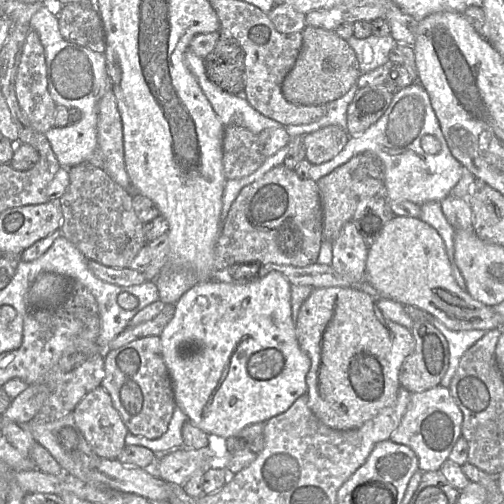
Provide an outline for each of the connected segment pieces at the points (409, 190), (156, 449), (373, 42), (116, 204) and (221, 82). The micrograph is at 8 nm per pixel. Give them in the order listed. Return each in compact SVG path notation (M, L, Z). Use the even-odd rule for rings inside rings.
M417 81L392 94L385 113L362 135L350 137L342 151L331 160L312 164L309 179L317 182L353 156L370 152L377 155L384 166L384 196L389 200L408 200L420 206L422 221L434 228L442 238L450 265L455 261L455 229L447 221L441 201L463 175L463 166L452 155L429 95Z
M176 408L167 431L161 437L151 440L128 432L125 442L127 445L143 446L156 454L164 454L176 449L182 449L184 448L182 427L187 420L187 415L181 409Z
M371 35L366 39L354 36L347 40L359 63L360 74L365 74L389 62L389 53L397 43L392 36Z
M83 163L68 172L70 182L59 199L63 214L60 233L88 260L108 267L129 267L147 244L144 224L133 207L133 196L114 182L103 169L92 164Z
M220 35L204 61L207 77L223 91L245 98L244 51L230 36Z

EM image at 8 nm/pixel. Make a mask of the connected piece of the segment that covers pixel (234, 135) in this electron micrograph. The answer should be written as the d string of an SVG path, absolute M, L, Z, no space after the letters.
M235 124L224 127L223 169L227 179L241 179L253 173L264 162L258 135Z

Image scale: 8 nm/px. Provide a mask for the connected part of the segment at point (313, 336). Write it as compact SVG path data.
M314 288L301 305L295 320L299 345L311 361L306 375L308 406L323 424L332 429L359 428L393 404L401 387L400 367L414 350L415 340L411 330L385 317L377 306L377 299L355 288Z

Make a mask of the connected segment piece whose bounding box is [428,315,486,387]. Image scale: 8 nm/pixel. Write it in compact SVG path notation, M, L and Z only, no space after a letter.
M429 315L428 322L434 325L446 338L449 348L449 365L440 381L443 387L449 387L463 354L482 338L486 331L481 329L453 331L447 328L436 317Z

